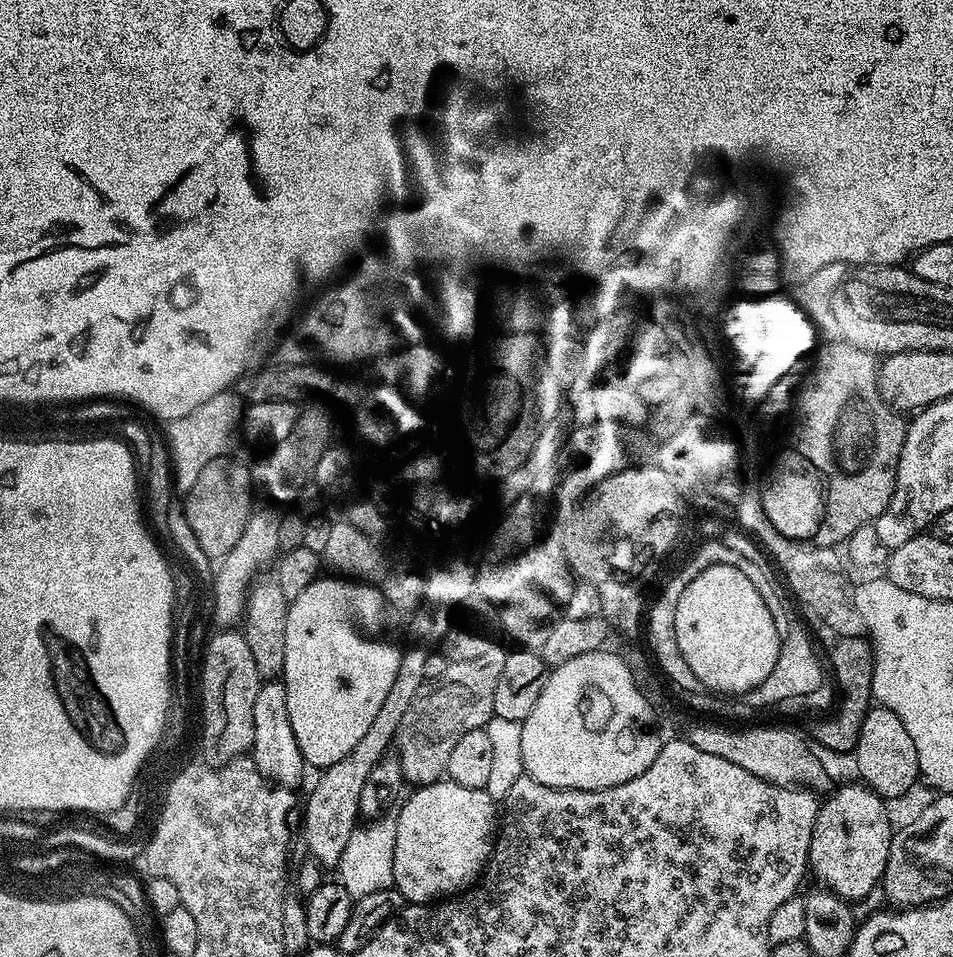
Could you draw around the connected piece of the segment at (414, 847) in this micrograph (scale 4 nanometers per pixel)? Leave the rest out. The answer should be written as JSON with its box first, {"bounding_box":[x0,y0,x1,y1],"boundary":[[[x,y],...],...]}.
{"bounding_box":[392,778,498,904],"boundary":[[[447,778],[417,787],[413,792],[416,793],[399,805],[400,813],[398,808],[394,816],[396,837],[392,882],[396,891],[404,895],[408,904],[430,904],[467,892],[479,881],[492,857],[494,837],[498,832],[497,801],[492,800],[482,788],[458,786]]]}

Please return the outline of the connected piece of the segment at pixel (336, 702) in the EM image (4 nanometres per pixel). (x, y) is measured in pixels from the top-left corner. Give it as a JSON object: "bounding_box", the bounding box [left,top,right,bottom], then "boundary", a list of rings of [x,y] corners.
{"bounding_box":[282,578,402,770],"boundary":[[[318,578],[313,584],[306,586],[306,590],[298,594],[298,598],[290,601],[286,614],[286,658],[282,673],[282,683],[286,690],[286,714],[290,714],[290,726],[294,730],[298,750],[302,750],[305,765],[312,767],[313,764],[316,770],[323,770],[346,758],[346,754],[350,754],[350,750],[354,750],[354,746],[358,746],[358,741],[366,735],[366,730],[370,730],[382,702],[386,702],[386,694],[390,691],[394,677],[398,675],[398,662],[402,651],[399,643],[396,645],[394,641],[384,637],[384,631],[388,628],[388,612],[390,613],[390,604],[385,593],[381,589],[379,592],[376,586],[368,582],[353,582],[348,578],[331,579]]]}

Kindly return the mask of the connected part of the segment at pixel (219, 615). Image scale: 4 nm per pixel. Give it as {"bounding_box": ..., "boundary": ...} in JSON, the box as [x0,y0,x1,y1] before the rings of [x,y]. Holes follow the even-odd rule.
{"bounding_box":[212,504,281,630],"boundary":[[[260,504],[251,509],[248,521],[234,542],[234,547],[219,557],[216,573],[212,576],[212,616],[217,620],[219,627],[224,630],[239,625],[244,619],[244,607],[248,601],[248,589],[261,575],[264,567],[271,565],[277,559],[280,547],[278,546],[278,522],[281,509],[272,504]],[[260,572],[260,573],[259,573]]]}

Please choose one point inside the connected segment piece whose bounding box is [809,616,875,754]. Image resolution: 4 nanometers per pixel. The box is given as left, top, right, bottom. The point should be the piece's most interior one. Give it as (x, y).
(851, 656)

